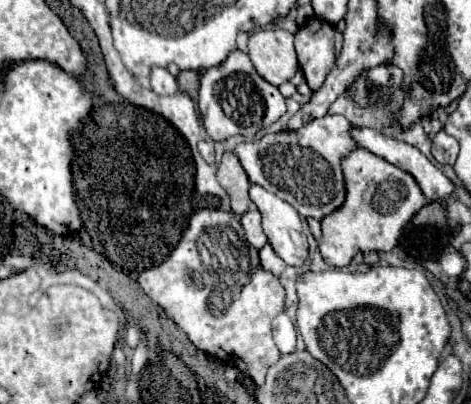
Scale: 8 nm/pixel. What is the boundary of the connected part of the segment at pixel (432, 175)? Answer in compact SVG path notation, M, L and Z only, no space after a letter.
M351 126L349 134L353 136L353 140L355 140L361 148L365 148L365 150L373 152L375 156L381 156L383 160L391 162L393 166L397 166L397 168L409 172L409 174L417 180L421 192L425 194L425 198L427 198L429 202L431 202L431 200L449 200L449 196L451 196L451 192L453 192L453 188L455 188L453 182L451 182L451 180L449 180L449 178L447 178L435 164L431 164L429 158L427 158L425 154L421 154L415 146L409 146L409 144L397 140L397 138L385 136L385 134L377 132L377 130L373 130L373 128L365 128L365 126Z

